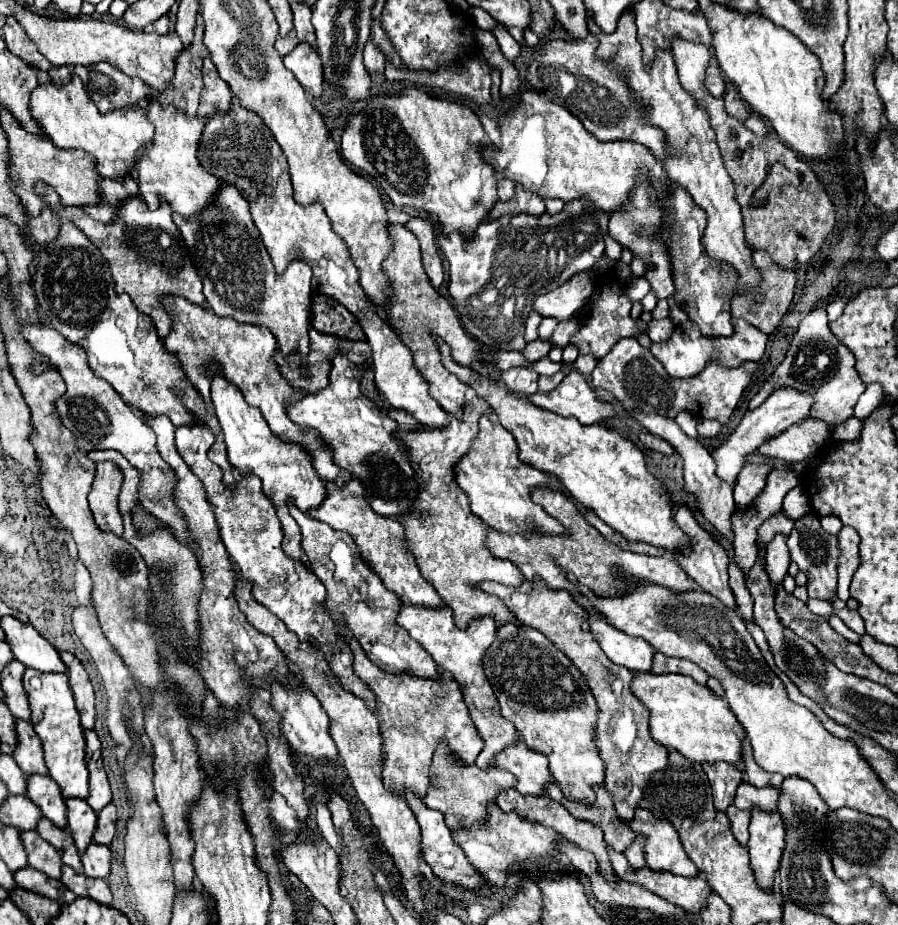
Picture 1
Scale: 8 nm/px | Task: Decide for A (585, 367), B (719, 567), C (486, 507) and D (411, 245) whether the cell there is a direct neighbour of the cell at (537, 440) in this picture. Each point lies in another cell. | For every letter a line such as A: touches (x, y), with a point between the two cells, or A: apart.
A: apart
B: touches (687, 537)
C: touches (518, 449)
D: touches (453, 360)

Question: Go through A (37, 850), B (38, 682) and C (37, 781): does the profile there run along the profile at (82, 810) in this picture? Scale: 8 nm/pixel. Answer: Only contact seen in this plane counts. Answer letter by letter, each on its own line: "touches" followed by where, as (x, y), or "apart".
A: apart
B: touches (76, 797)
C: touches (66, 813)

